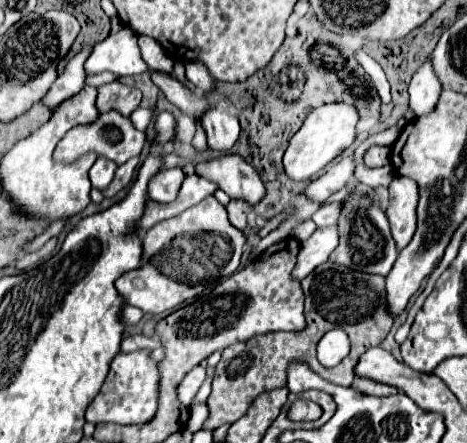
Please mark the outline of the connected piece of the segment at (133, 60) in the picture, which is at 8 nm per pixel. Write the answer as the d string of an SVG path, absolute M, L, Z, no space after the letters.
M121 28L115 34L109 34L103 42L93 46L91 56L87 58L87 76L113 72L115 76L137 76L147 72L137 46L137 34L131 28Z

